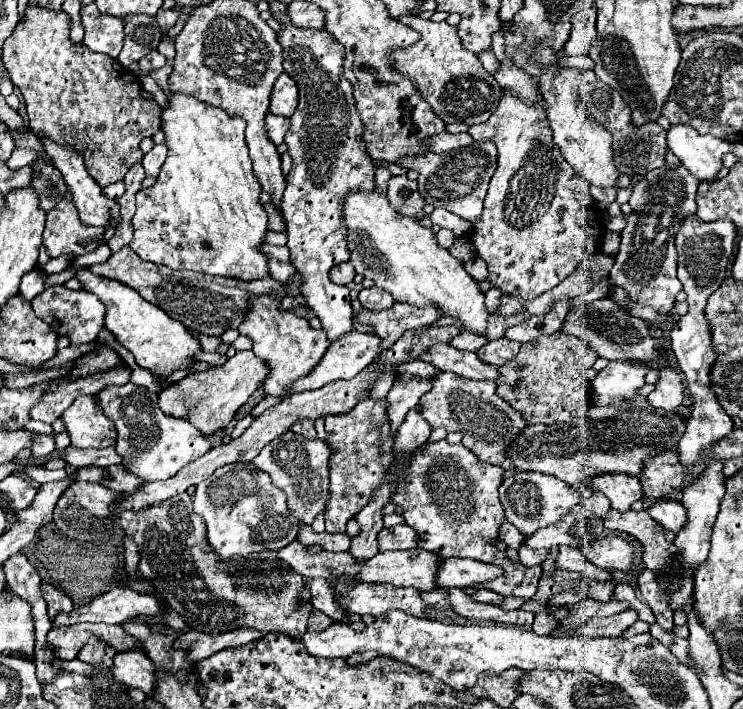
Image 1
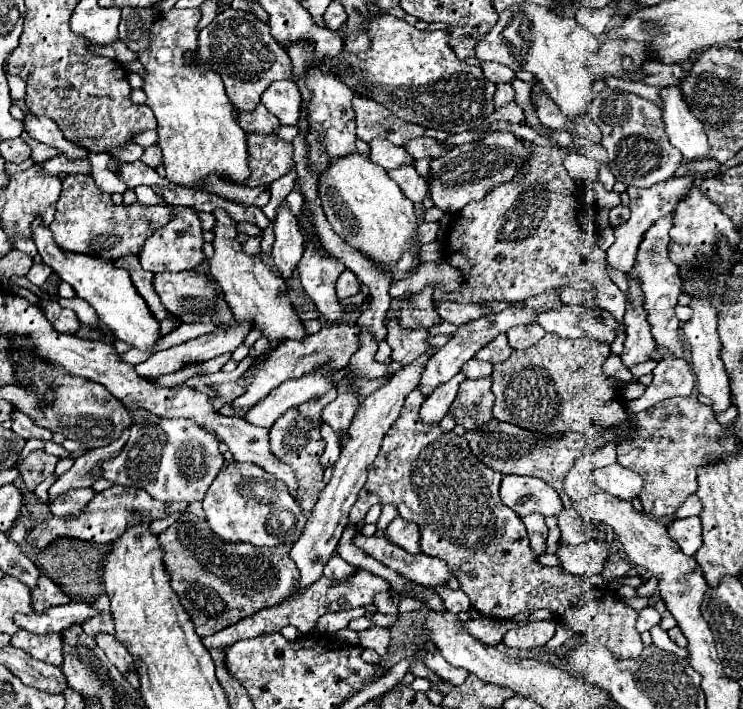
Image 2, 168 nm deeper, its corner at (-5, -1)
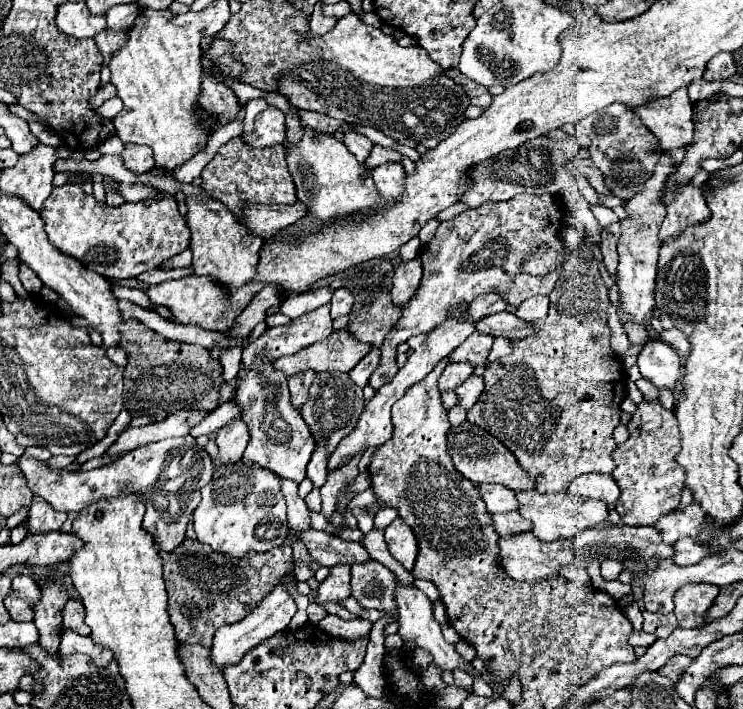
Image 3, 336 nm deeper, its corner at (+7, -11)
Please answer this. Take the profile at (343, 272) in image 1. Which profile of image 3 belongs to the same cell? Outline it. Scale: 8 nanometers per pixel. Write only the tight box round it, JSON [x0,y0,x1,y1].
[330,287,354,319]

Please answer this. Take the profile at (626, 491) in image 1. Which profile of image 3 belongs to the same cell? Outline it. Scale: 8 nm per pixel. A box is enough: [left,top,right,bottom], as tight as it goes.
[570,473,620,505]

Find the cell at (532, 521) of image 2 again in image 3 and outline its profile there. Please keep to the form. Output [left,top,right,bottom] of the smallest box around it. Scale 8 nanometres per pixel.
[490,511,532,535]

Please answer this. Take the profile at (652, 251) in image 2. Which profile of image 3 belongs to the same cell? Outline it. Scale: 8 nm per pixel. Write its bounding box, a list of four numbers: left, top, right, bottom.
[638,341,680,389]

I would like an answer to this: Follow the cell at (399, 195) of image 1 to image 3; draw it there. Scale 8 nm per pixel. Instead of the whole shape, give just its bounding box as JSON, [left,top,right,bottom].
[370,163,404,201]

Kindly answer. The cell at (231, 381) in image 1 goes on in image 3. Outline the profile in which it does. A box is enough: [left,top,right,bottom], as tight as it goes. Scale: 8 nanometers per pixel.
[274,329,374,377]

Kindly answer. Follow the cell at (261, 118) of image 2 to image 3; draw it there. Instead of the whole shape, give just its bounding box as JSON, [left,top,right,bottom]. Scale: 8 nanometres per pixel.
[200,75,240,125]

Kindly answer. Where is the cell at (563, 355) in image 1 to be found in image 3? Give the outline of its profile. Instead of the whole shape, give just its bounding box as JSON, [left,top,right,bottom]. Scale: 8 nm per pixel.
[468,233,628,493]

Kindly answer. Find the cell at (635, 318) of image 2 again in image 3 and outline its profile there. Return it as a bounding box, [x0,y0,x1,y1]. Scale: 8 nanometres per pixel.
[618,151,676,323]

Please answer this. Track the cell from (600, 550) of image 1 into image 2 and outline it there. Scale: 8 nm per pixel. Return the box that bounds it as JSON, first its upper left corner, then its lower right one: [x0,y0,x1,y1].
[558,541,610,575]

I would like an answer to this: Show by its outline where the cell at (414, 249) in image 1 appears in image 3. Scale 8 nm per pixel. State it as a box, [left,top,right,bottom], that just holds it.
[284,127,382,221]

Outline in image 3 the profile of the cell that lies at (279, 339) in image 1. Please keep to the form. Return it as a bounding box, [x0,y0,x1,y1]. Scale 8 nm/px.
[180,185,264,287]

